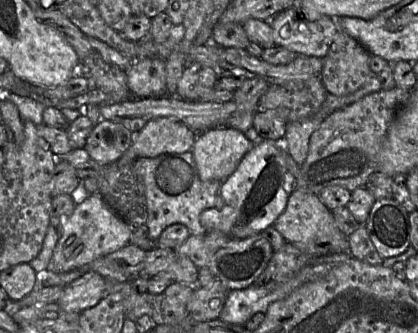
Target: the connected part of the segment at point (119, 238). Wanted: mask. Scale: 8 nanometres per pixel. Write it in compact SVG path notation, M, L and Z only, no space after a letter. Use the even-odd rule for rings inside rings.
M99 192L91 193L75 205L72 215L63 226L47 272L64 273L80 269L92 261L115 252L130 243L131 231L104 201Z

